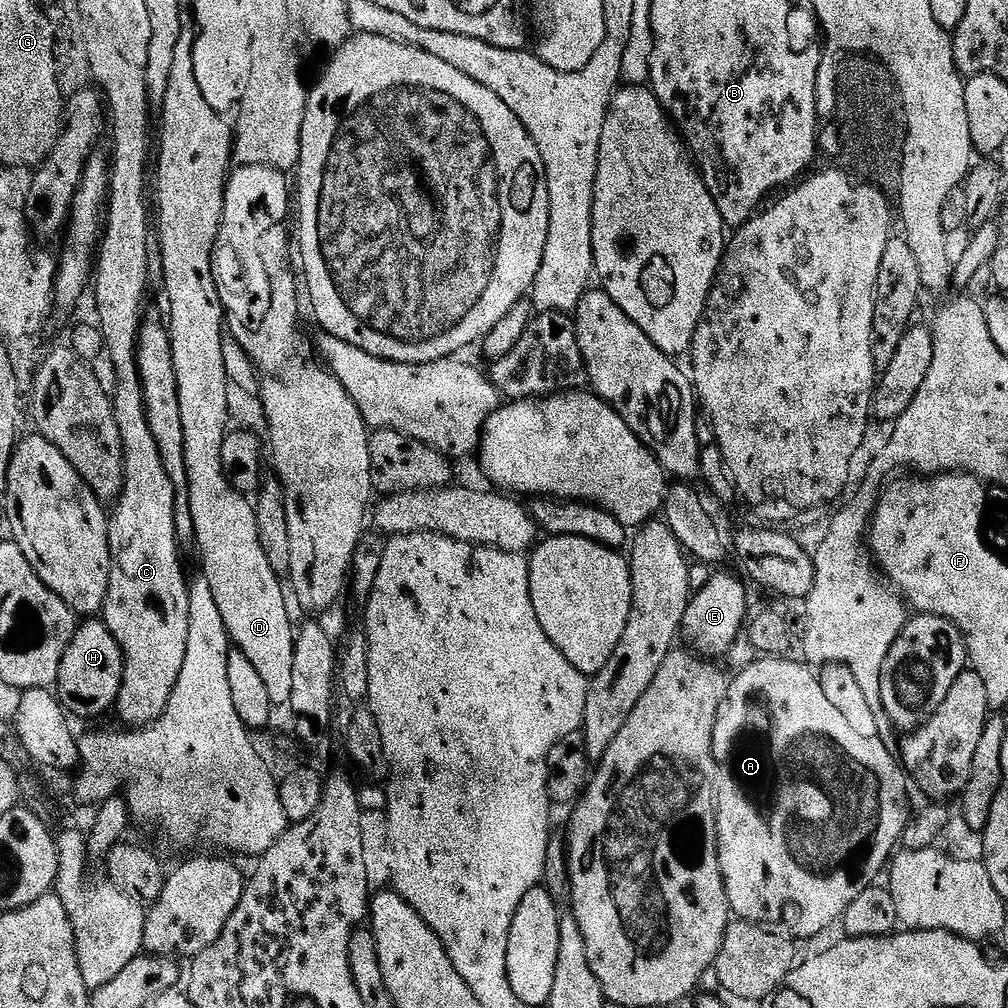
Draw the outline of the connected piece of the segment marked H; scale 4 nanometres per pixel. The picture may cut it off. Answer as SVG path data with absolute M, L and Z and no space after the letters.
M94 618L83 621L77 627L59 667L56 692L62 705L73 717L96 718L108 710L110 712L120 696L123 677L124 656L117 640L103 621Z

